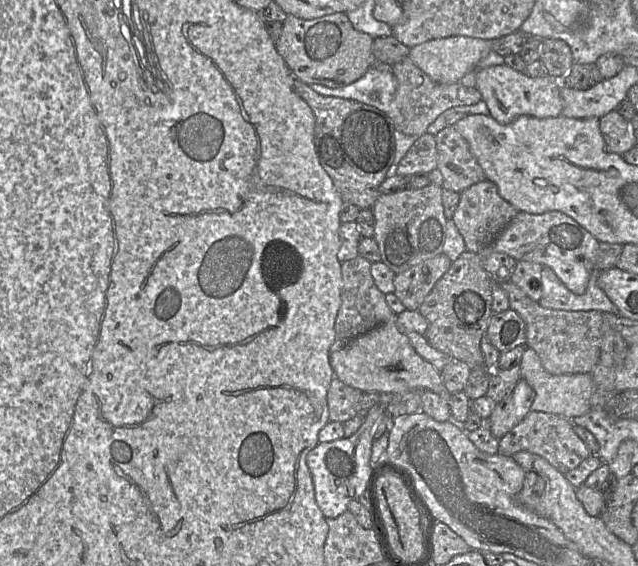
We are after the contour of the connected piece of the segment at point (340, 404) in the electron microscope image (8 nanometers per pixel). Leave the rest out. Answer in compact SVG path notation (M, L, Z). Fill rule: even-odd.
M334 377L327 392L329 421L345 423L358 415L358 404L363 392Z

